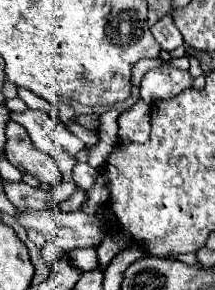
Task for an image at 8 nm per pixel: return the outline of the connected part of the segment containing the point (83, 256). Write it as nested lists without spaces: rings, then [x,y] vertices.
[[[73,249],[73,251],[69,251],[69,259],[71,259],[73,265],[77,265],[77,269],[81,269],[81,271],[99,269],[99,261],[97,261],[95,249]]]

